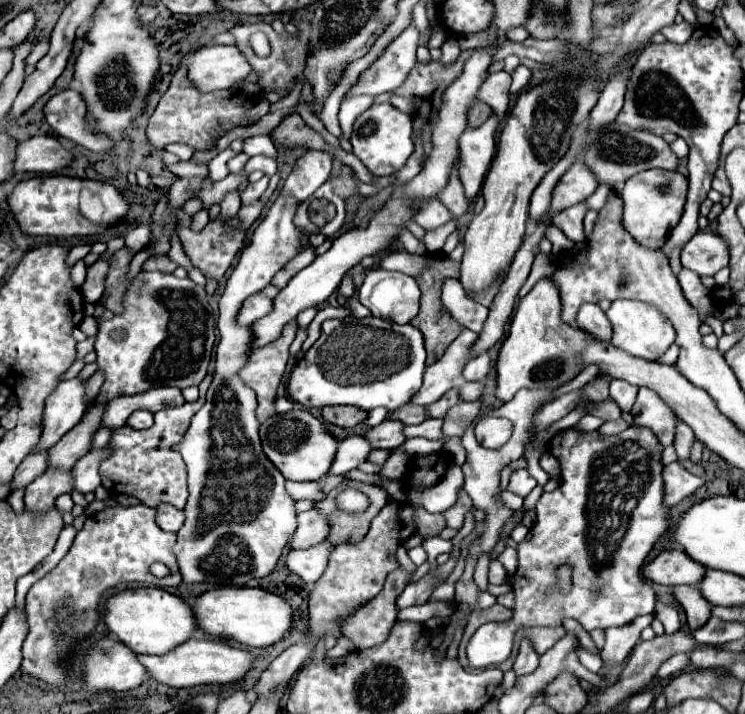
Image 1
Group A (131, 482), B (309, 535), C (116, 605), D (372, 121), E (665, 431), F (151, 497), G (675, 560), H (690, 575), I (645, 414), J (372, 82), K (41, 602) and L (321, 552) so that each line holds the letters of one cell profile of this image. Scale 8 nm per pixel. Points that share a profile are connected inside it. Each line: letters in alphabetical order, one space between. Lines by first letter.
A F
B
C
D
E I
G H
J
K
L

